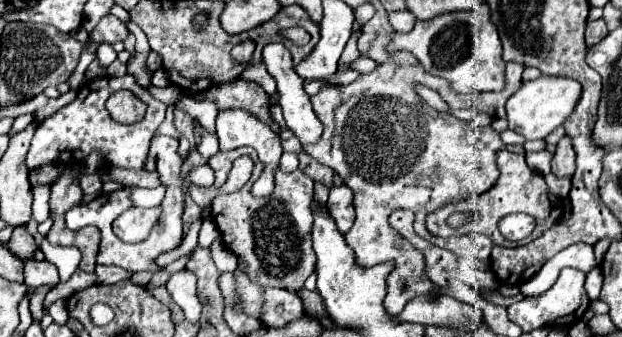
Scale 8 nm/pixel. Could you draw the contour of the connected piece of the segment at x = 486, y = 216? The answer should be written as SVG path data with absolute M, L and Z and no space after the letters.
M505 151L505 153L497 153L497 165L499 165L499 179L497 179L497 185L493 185L493 189L485 191L483 195L475 197L475 199L467 199L467 201L459 201L459 203L451 203L451 205L445 205L441 207L439 211L433 211L429 217L427 217L427 229L437 235L437 237L451 237L451 235L461 235L461 227L459 229L453 229L447 219L449 215L453 213L473 213L475 217L467 223L467 233L469 231L479 231L479 233L485 233L489 235L495 245L505 245L505 239L501 239L501 233L497 229L497 223L501 217L509 215L509 213L527 213L531 215L535 221L537 221L537 227L535 231L529 235L529 241L531 239L537 239L539 235L545 233L545 229L549 229L561 215L563 215L563 203L559 197L551 197L543 177L535 171L531 171L525 163L525 155L517 155L517 153L511 153L511 151Z

